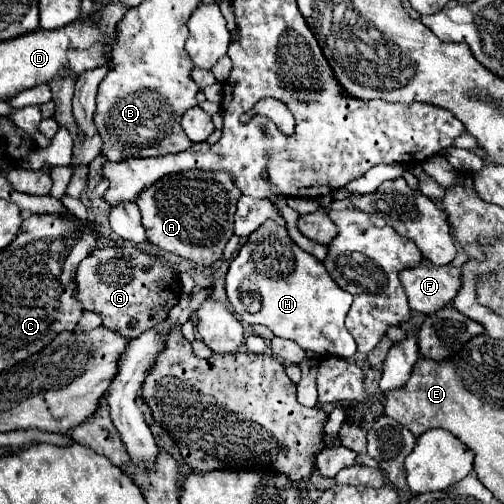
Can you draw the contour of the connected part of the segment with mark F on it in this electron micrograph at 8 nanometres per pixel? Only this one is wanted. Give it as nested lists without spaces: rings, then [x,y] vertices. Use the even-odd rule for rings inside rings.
[[[421,262],[415,268],[401,272],[401,284],[407,292],[411,310],[433,314],[443,306],[449,306],[461,286],[461,268],[453,264],[433,266]]]

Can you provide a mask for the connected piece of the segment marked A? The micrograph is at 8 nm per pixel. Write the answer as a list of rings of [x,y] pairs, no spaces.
[[[189,170],[169,174],[137,196],[137,206],[143,216],[147,238],[157,248],[209,266],[221,258],[225,244],[233,236],[235,204],[241,190],[233,184],[229,174]]]

